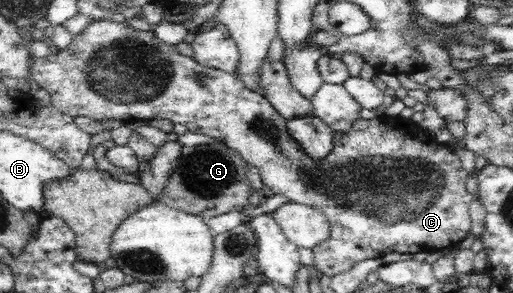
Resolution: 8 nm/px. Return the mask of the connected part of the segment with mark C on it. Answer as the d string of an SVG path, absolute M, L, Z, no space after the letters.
M110 18L93 21L82 34L73 38L72 42L64 50L59 50L54 56L45 60L34 59L31 64L30 78L47 90L51 94L51 104L63 114L68 114L72 118L79 116L90 117L102 123L107 120L114 121L115 124L127 124L130 122L146 121L152 123L154 120L166 119L175 124L183 124L188 127L192 133L202 134L220 142L224 142L228 148L232 148L249 164L258 168L263 184L266 184L273 194L282 194L286 196L290 203L300 203L321 210L331 224L330 238L324 240L313 248L315 254L315 264L318 270L326 276L336 276L348 272L350 268L360 262L369 259L382 257L390 252L399 252L400 254L414 254L420 251L440 251L444 248L458 246L466 234L470 232L470 202L476 198L466 189L466 179L469 173L464 170L460 158L454 153L454 148L447 143L439 143L434 136L430 135L421 125L415 124L411 119L406 120L400 116L392 119L377 117L372 120L363 120L358 118L354 122L352 129L348 133L336 133L333 136L332 150L326 158L310 158L304 154L297 145L297 142L290 137L288 133L287 120L270 104L270 101L264 95L251 91L245 87L245 84L235 75L235 73L226 73L216 68L209 68L199 64L193 57L183 56L178 52L174 45L168 45L161 42L152 31L140 32L134 30L127 23L114 22Z

